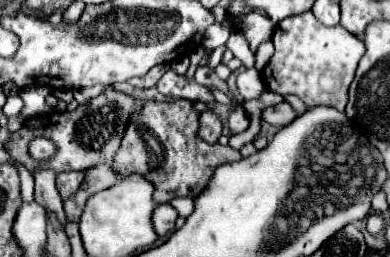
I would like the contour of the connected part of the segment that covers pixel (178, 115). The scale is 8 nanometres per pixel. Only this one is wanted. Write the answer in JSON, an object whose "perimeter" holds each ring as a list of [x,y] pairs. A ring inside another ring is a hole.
{"perimeter":[[[144,102],[142,114],[136,116],[126,128],[122,146],[114,156],[114,168],[122,176],[140,172],[142,176],[152,180],[156,188],[156,204],[170,202],[176,196],[196,198],[206,188],[208,180],[220,164],[236,162],[242,158],[240,152],[230,146],[206,144],[198,140],[196,130],[198,114],[192,110],[192,102]]]}

